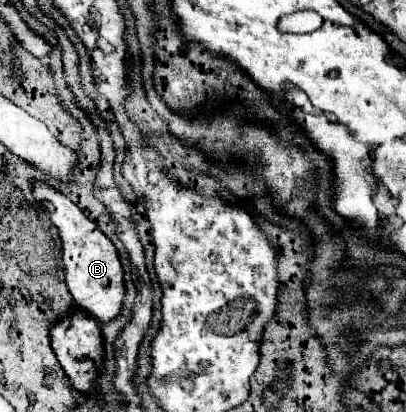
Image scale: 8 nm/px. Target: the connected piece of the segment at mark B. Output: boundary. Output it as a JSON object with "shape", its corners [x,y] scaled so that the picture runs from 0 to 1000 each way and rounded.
{"shape":[[[79,439],[79,468],[94,498],[108,502],[118,532],[143,551],[153,580],[153,638],[163,692],[182,731],[227,760],[241,779],[271,779],[291,765],[305,726],[305,658],[281,590],[227,541],[163,473],[108,439]]]}

